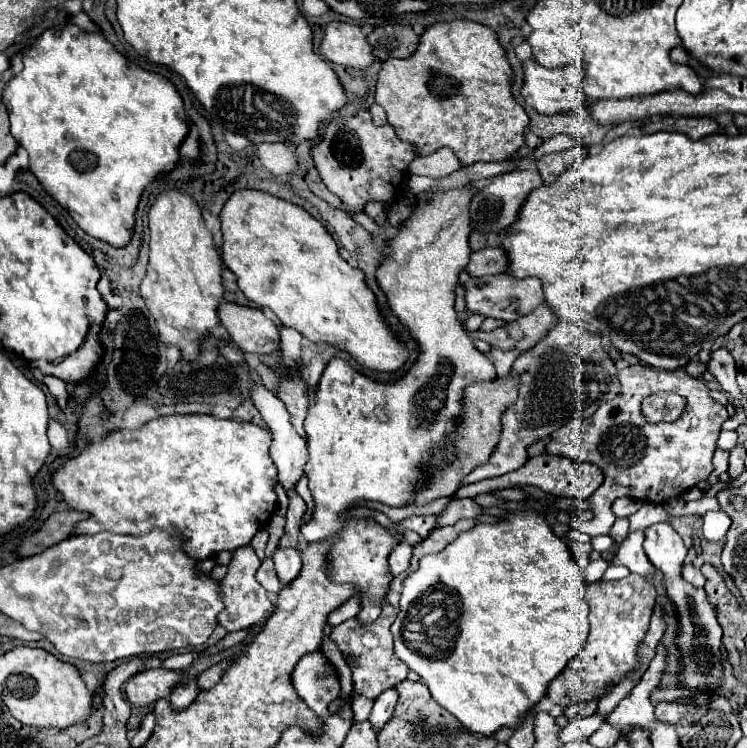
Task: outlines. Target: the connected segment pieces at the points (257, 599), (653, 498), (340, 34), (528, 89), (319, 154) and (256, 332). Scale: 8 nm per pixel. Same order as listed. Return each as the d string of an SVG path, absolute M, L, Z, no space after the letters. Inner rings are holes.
M249 545L243 549L235 549L233 559L229 563L229 571L227 571L225 579L221 579L223 595L225 595L223 597L225 609L219 615L219 625L225 627L227 631L241 631L241 629L247 629L251 625L259 625L261 621L265 621L273 613L273 603L271 603L267 591L255 579L259 565L261 565L261 561L257 559L255 551Z
M631 365L617 373L621 391L615 399L603 403L589 419L573 421L553 431L547 443L547 453L555 457L569 457L573 461L589 461L603 469L605 483L591 495L593 517L587 521L571 523L573 529L595 537L611 529L611 503L617 497L635 497L651 503L665 503L699 481L707 479L713 471L713 453L721 433L721 423L727 419L727 409L709 397L709 389L701 379L693 379L685 369L663 371L647 365ZM649 379L671 379L675 391L687 399L685 411L675 423L647 425L639 413L639 401L649 393Z
M329 23L319 51L327 61L353 69L367 69L375 61L361 27L351 23Z
M533 59L523 63L525 71L525 85L521 87L521 95L527 105L537 109L541 115L557 115L575 111L581 107L587 107L587 95L583 91L583 79L585 71L579 67L567 67L567 69L547 69Z
M369 111L355 117L339 117L325 123L325 135L311 151L315 167L331 193L343 201L343 211L351 217L365 209L369 201L389 203L403 193L407 165L417 157L415 149L395 137L389 125L375 127Z
M223 301L219 307L219 319L241 351L255 355L271 355L279 351L279 331L261 309Z

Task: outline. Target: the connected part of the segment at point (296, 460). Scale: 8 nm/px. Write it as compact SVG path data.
M259 385L259 389L255 389L255 393L251 393L251 399L257 407L257 411L261 413L269 433L273 435L273 445L271 445L271 459L277 465L277 481L285 491L293 491L297 481L303 475L303 465L307 463L307 447L303 437L293 429L291 425L291 417L287 413L287 407L283 405L283 401L279 397L275 397L271 391L267 391L263 385Z

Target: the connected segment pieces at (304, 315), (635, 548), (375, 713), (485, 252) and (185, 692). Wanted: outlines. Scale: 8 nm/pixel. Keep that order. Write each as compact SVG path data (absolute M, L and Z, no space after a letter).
M237 191L221 211L223 263L237 275L243 295L259 307L269 307L285 327L297 329L313 343L327 343L349 353L361 367L377 373L395 373L409 359L409 349L397 339L395 331L383 319L377 297L369 289L361 269L351 267L337 249L329 231L305 209L263 191Z
M643 531L629 533L629 537L619 545L617 555L615 555L615 559L611 563L613 565L625 565L631 573L637 573L641 577L655 575L655 567L651 563L647 563L647 559L645 559L645 551L641 547L643 541L645 541Z
M393 687L387 689L385 693L381 693L381 695L375 699L375 705L373 705L373 711L371 711L371 717L369 717L369 719L371 719L371 725L373 725L377 731L381 731L383 725L391 719L397 699L399 699L399 693L397 693L397 689L393 689Z
M485 247L471 253L471 263L467 265L467 271L473 277L483 277L483 275L505 273L507 265L509 265L509 259L503 247Z
M191 681L191 685L187 685L187 689L175 689L175 693L171 695L171 709L179 711L189 707L197 697L197 681Z

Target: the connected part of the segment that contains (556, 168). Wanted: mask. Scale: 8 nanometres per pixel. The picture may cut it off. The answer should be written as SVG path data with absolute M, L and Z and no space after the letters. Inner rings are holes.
M573 151L551 153L551 155L543 155L541 159L537 159L537 169L545 185L551 185L571 163L573 163Z

